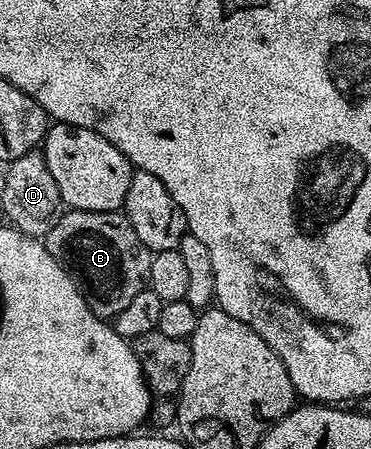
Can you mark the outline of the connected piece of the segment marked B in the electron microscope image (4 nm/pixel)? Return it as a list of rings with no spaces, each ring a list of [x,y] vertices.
[[[70,209],[63,212],[56,227],[46,233],[44,244],[76,282],[91,311],[100,318],[113,319],[120,315],[131,299],[147,288],[152,251],[140,243],[140,235],[132,231],[132,223],[125,212]]]

